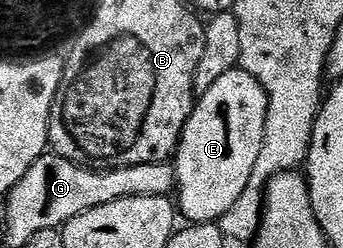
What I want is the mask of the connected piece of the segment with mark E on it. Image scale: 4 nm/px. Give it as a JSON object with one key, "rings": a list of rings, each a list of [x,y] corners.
{"rings":[[[240,67],[228,71],[213,87],[208,87],[197,98],[192,115],[178,141],[178,151],[172,158],[176,178],[176,205],[190,223],[216,223],[240,199],[248,179],[252,179],[252,167],[260,159],[260,147],[264,143],[264,127],[268,119],[268,95],[248,71]]]}

